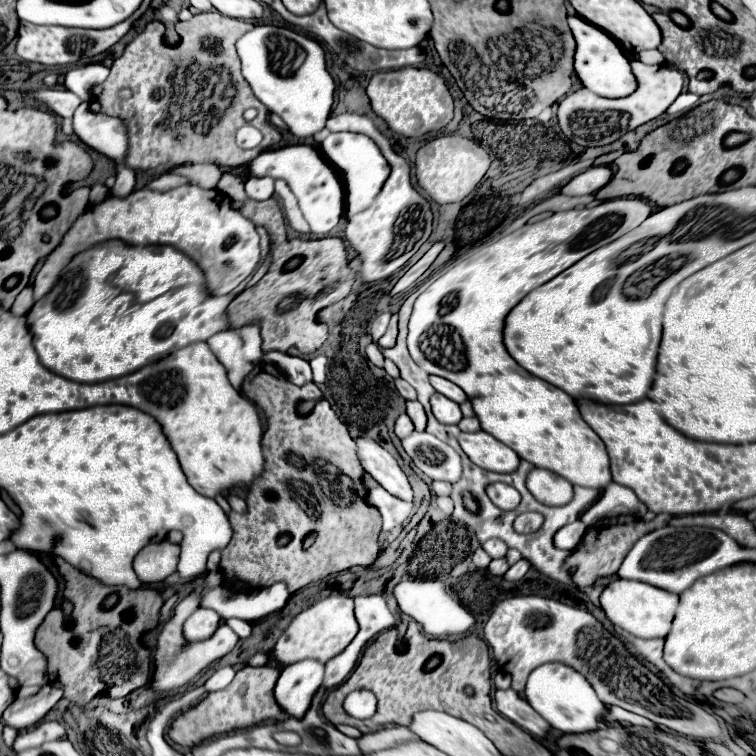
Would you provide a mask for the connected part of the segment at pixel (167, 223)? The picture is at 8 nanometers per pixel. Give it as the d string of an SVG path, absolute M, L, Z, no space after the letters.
M184 184L178 186L174 190L168 192L152 192L152 190L134 190L130 196L126 198L112 198L108 196L104 202L90 206L76 222L74 226L68 230L68 234L64 236L62 244L46 258L44 266L40 268L40 272L34 278L34 300L40 300L40 296L44 296L44 292L48 292L48 288L52 286L52 282L56 282L56 276L60 274L60 268L64 268L64 264L68 264L68 260L76 254L82 252L84 248L90 248L92 244L110 240L110 238L118 238L130 244L170 244L174 248L178 248L180 252L184 252L188 258L192 258L204 272L206 276L206 286L208 292L212 296L224 296L228 292L232 292L238 284L242 284L258 266L260 262L260 236L254 228L254 224L244 218L238 210L232 208L232 200L222 194L220 190L212 188L212 190L204 190L200 186L194 184Z

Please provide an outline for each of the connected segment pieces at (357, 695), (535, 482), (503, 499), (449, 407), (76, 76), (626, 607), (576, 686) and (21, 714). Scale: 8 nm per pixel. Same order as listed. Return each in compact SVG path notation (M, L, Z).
M356 690L356 692L346 696L344 710L352 718L368 720L368 718L372 718L376 714L376 696L372 692L368 692L368 690Z
M532 468L526 478L526 488L538 502L548 506L568 504L568 500L572 498L572 484L550 470Z
M490 484L486 488L486 494L488 498L500 508L500 510L514 510L518 504L520 504L520 494L516 488L508 486L508 484Z
M434 394L430 398L430 404L432 404L432 414L436 416L438 422L442 422L442 424L458 424L462 420L460 406L456 402L448 400L446 396Z
M88 64L88 66L76 66L66 72L66 88L80 98L88 98L92 88L102 84L108 78L108 68L104 64Z
M618 578L604 588L600 596L600 606L614 626L620 626L636 638L666 638L674 620L678 598L678 594L650 586L646 582Z
M550 662L538 666L530 676L526 684L526 700L528 704L554 728L562 734L580 734L580 732L592 732L598 728L598 720L604 718L606 706L596 696L594 688L586 682L586 678L576 672L574 668Z
M48 684L48 686L40 688L40 692L34 694L34 696L30 696L30 698L14 700L6 708L2 720L4 720L4 724L14 726L18 730L30 728L30 726L38 724L60 698L62 698L62 690Z

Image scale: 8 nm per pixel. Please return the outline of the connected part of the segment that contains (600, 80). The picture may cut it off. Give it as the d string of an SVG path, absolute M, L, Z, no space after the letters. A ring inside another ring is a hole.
M570 16L568 26L576 40L574 70L584 88L588 88L590 92L604 96L604 98L622 98L636 90L636 78L632 76L630 62L614 38L610 38L606 32L588 24L586 20L582 20L578 16Z

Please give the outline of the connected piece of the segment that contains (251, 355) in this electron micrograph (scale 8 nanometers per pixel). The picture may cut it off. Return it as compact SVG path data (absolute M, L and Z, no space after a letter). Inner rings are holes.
M250 322L234 330L222 330L210 336L206 342L218 362L226 368L230 384L240 390L246 374L251 372L262 358L260 324Z

